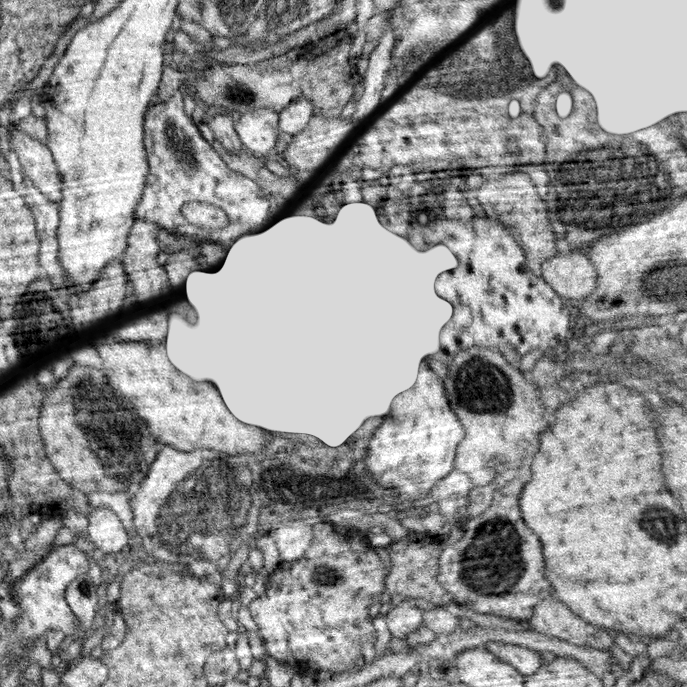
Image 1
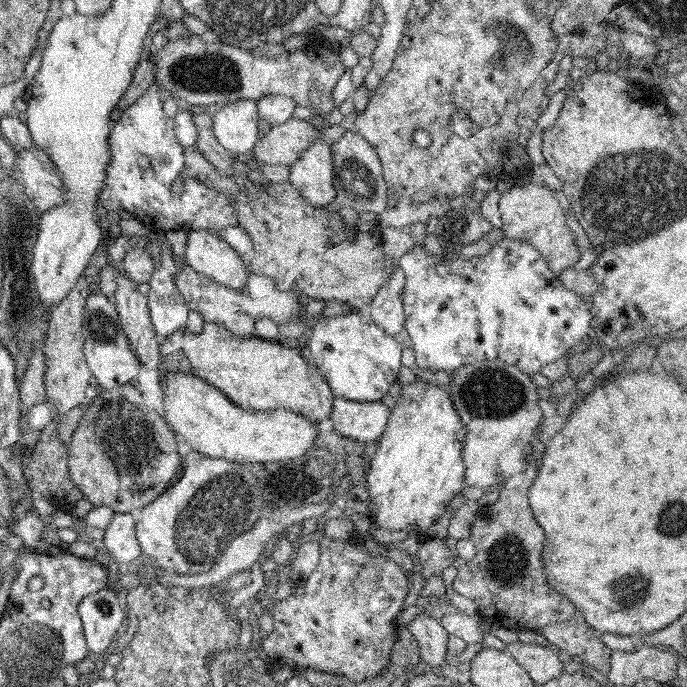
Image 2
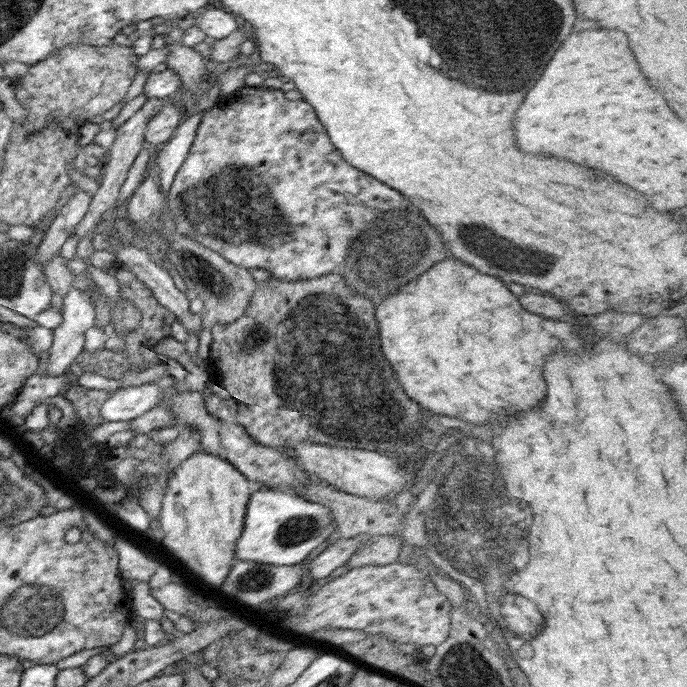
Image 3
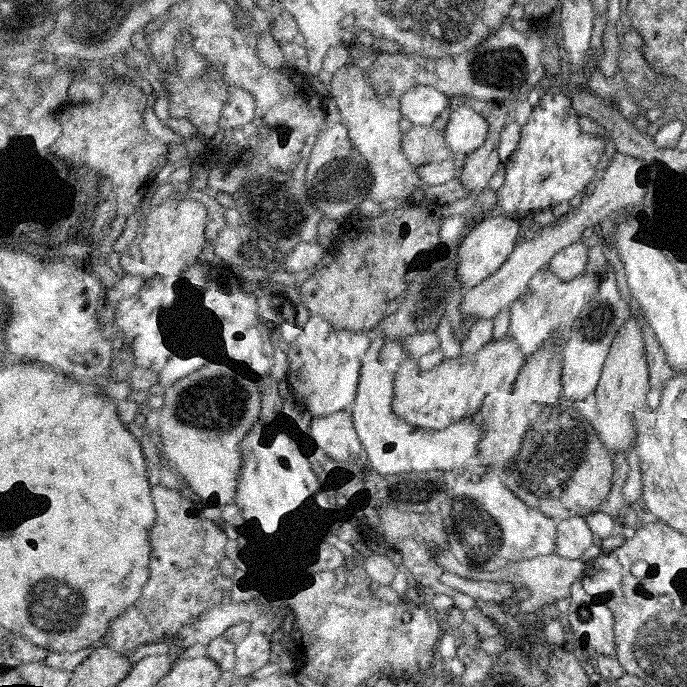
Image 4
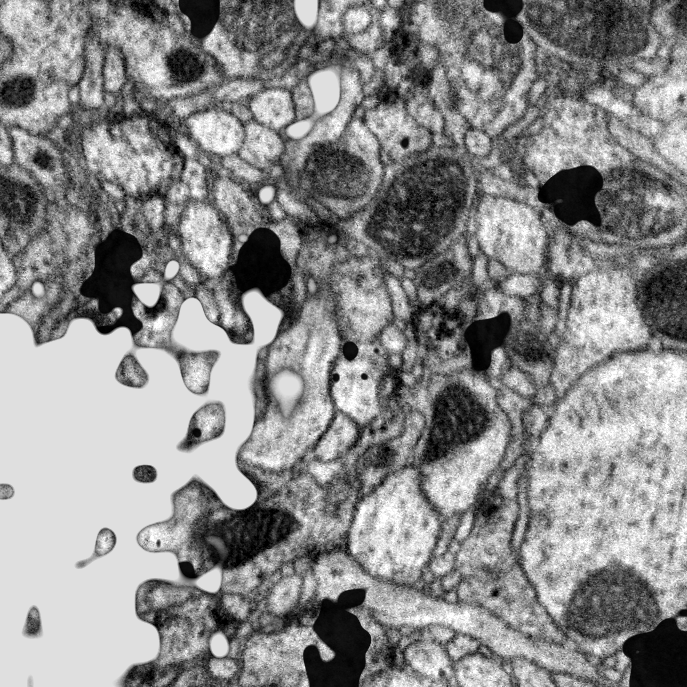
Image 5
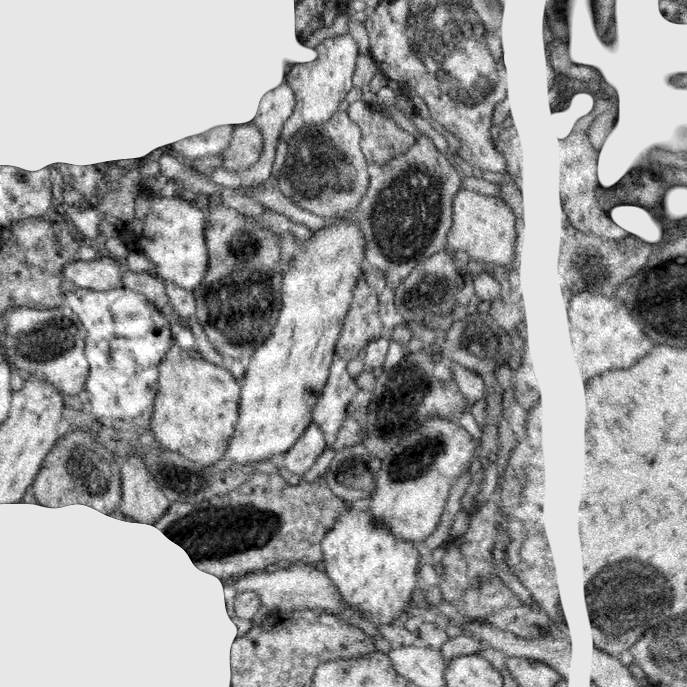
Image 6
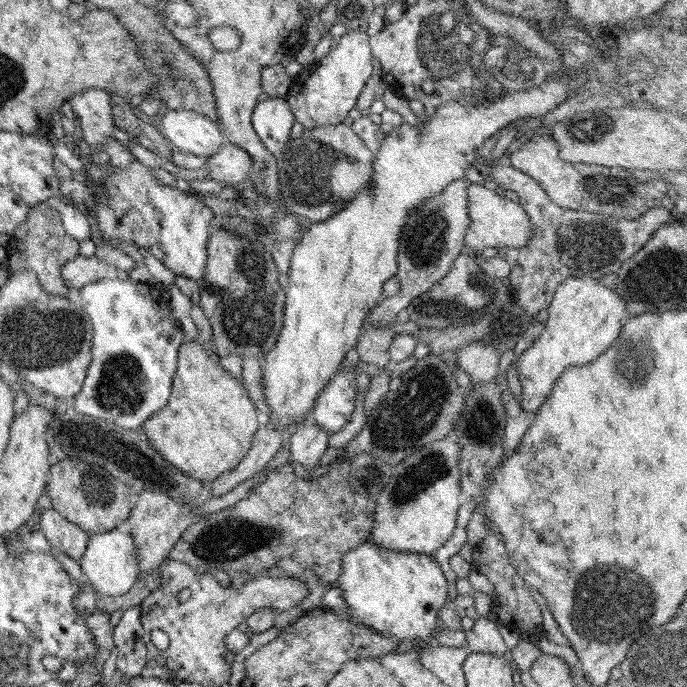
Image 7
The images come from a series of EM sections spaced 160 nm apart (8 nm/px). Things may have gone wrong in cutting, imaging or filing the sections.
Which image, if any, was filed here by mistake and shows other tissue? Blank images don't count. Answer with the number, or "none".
3

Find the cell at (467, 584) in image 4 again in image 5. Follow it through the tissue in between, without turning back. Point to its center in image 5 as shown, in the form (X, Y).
(165, 594)

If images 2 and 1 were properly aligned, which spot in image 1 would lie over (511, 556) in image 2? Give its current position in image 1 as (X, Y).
(497, 556)

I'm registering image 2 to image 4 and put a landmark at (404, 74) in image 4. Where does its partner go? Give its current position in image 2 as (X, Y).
(287, 79)

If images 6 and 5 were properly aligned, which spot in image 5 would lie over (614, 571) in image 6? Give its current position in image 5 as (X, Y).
(598, 576)

